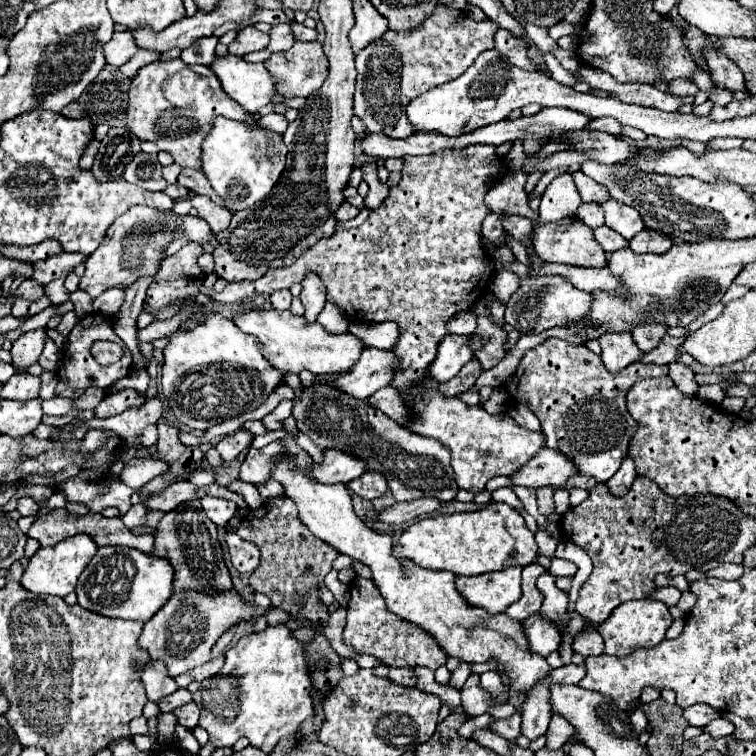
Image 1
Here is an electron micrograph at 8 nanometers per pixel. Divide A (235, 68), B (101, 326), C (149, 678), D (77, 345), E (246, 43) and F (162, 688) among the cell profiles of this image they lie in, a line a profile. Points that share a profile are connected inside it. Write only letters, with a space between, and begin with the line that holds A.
A
B D
C F
E

